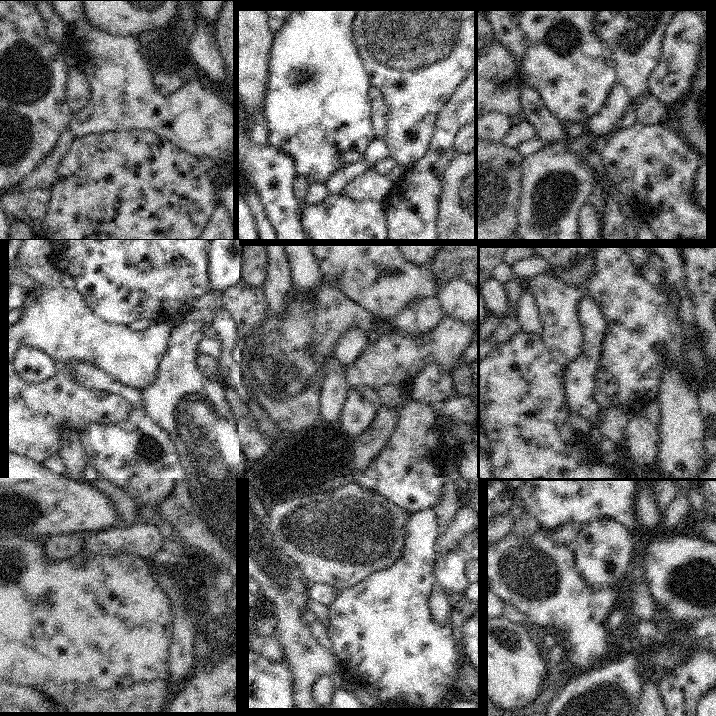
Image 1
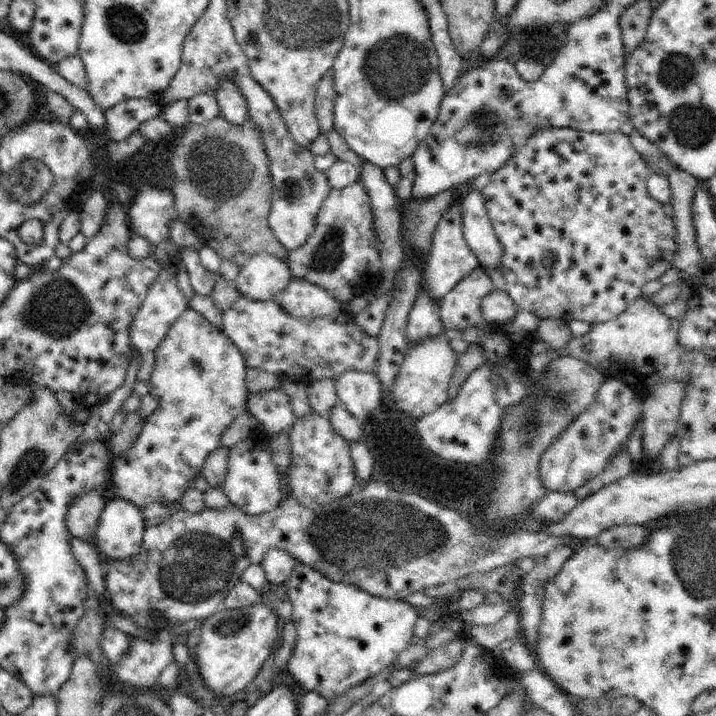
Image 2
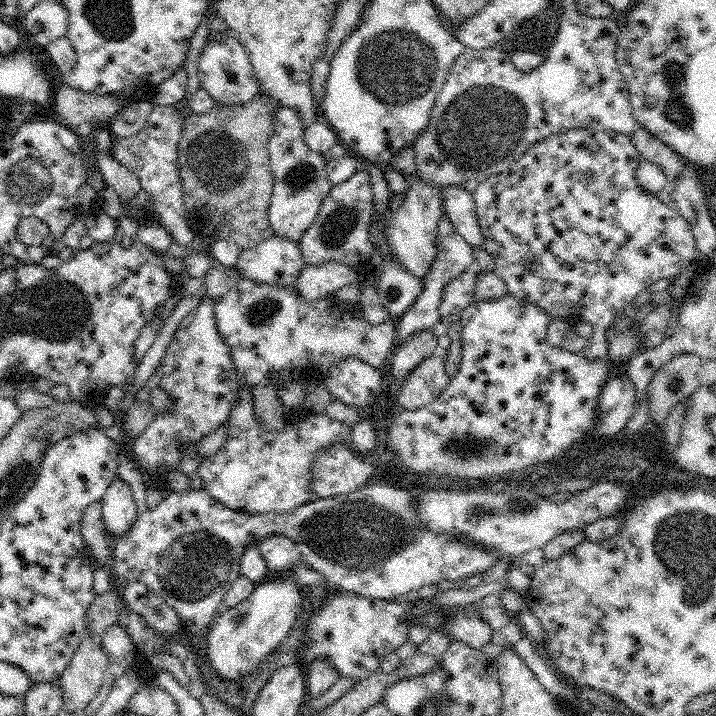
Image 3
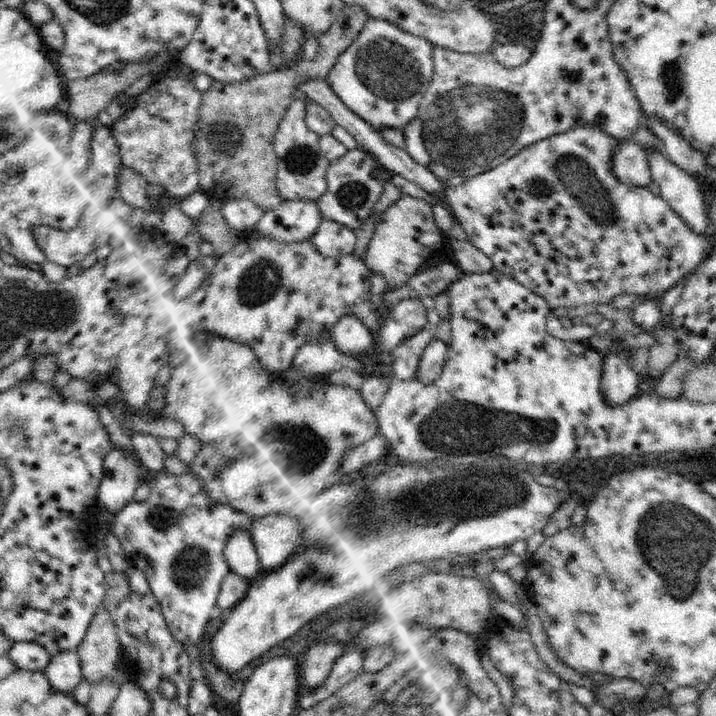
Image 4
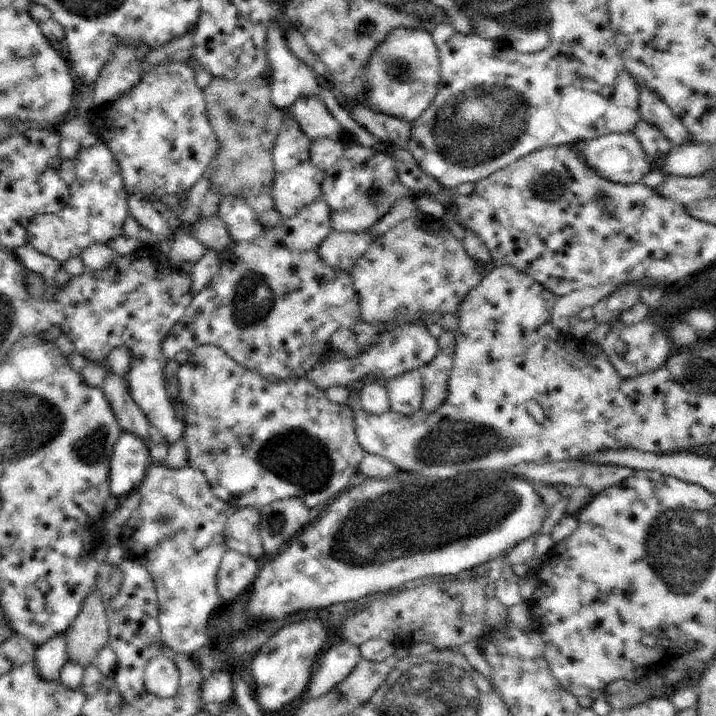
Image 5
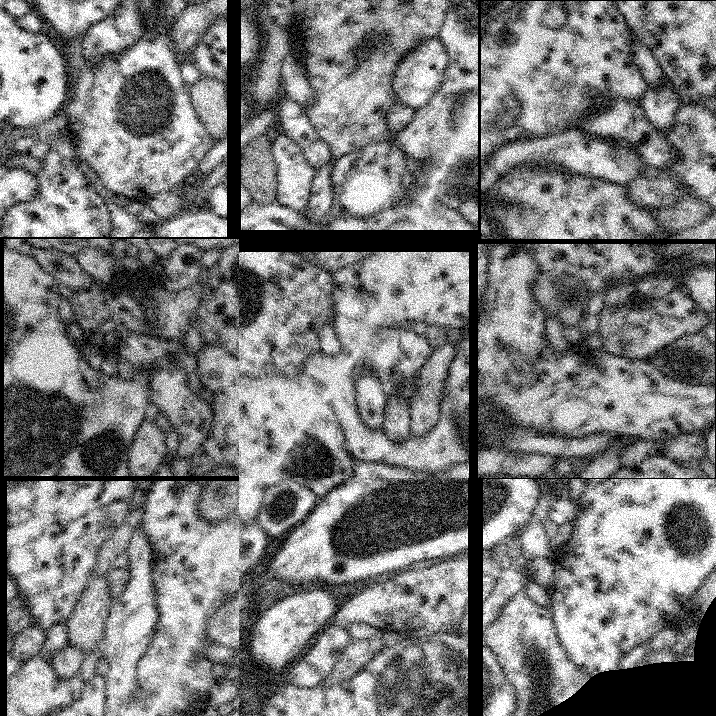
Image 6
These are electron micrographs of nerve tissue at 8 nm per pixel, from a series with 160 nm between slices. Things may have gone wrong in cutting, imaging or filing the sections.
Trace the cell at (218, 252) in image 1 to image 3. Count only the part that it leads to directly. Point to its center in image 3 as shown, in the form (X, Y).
(459, 206)

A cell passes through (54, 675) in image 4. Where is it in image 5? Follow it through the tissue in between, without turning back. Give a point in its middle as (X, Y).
(49, 659)

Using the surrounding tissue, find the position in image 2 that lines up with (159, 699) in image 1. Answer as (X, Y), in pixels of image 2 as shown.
(553, 704)

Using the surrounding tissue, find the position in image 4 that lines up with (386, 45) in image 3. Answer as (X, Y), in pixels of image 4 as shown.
(378, 47)

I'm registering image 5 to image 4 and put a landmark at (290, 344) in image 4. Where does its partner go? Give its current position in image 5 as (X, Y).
(284, 372)

